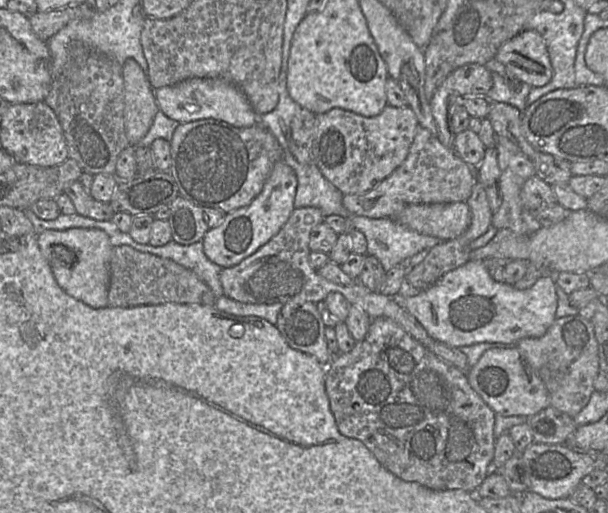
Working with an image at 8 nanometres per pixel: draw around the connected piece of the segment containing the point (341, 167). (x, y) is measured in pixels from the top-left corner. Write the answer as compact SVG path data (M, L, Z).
M387 105L375 117L364 117L341 108L316 114L311 159L321 174L343 195L363 194L390 176L406 159L419 126L408 107Z

